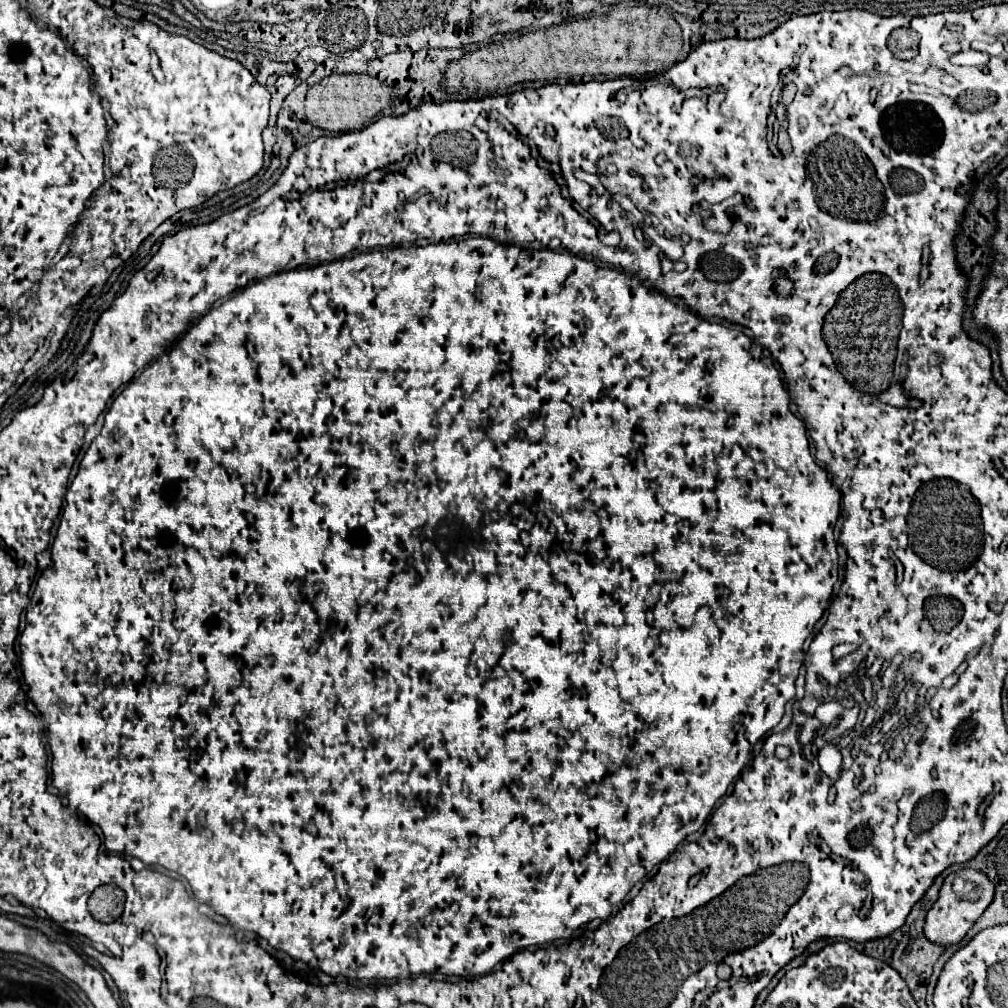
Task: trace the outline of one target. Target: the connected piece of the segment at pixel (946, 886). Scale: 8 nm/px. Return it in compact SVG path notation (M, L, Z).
M960 868L952 874L948 874L940 888L938 900L934 902L932 910L928 912L926 926L924 926L926 938L930 942L942 944L942 946L958 944L966 936L966 932L972 928L972 924L984 914L986 906L992 904L992 900L994 900L994 886L992 886L990 878L984 876L982 872L970 870L970 868Z

